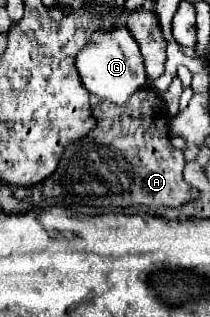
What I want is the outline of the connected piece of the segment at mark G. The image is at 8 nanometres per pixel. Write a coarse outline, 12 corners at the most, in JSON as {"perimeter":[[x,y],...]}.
{"perimeter":[[126,27],[96,31],[76,55],[90,95],[126,103],[148,81]]}

